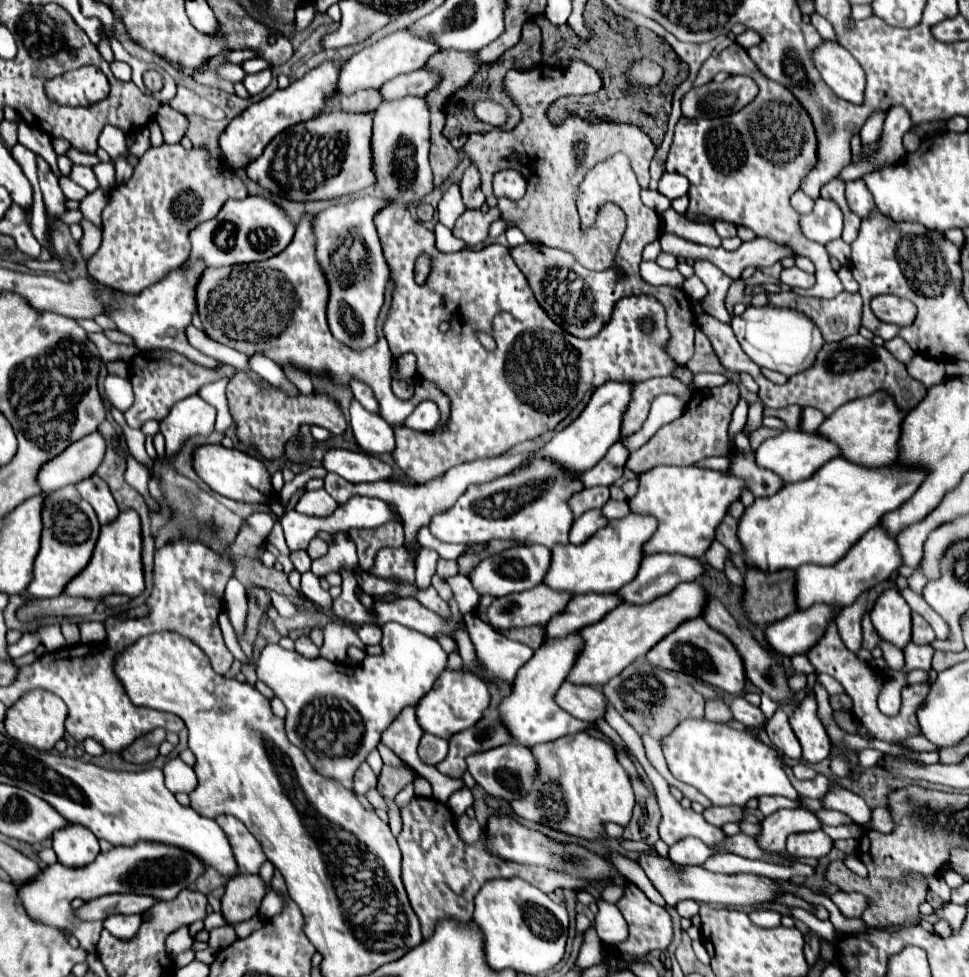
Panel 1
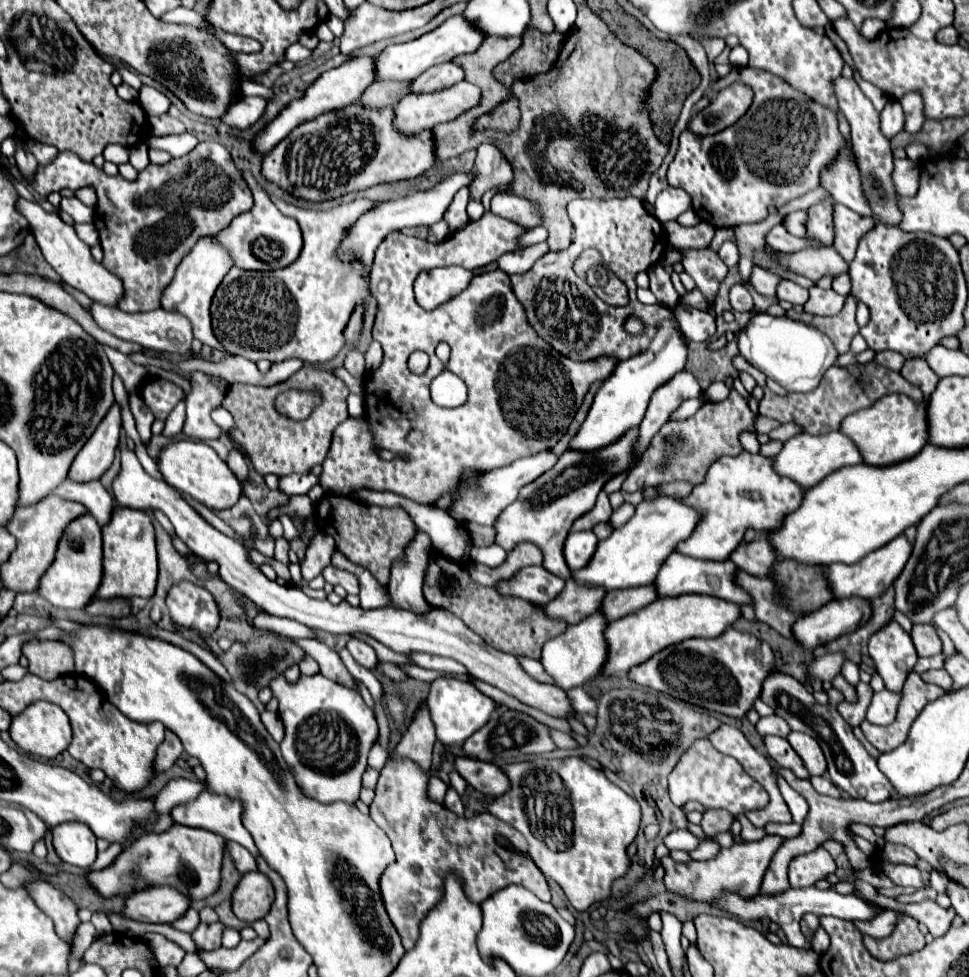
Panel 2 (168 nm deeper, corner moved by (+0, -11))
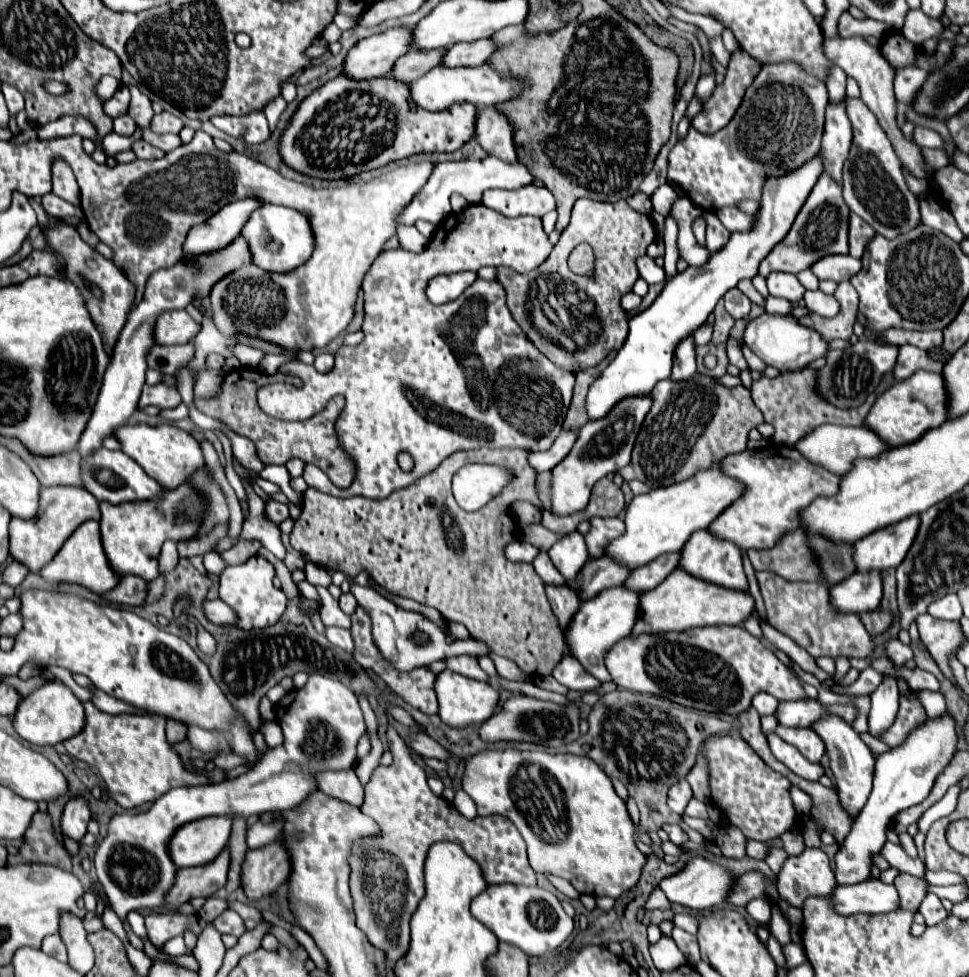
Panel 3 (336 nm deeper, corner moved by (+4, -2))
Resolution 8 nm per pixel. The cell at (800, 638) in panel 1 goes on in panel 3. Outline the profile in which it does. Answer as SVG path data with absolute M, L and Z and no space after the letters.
M854 572L844 582L830 588L830 602L840 614L864 614L880 606L882 600L882 574Z

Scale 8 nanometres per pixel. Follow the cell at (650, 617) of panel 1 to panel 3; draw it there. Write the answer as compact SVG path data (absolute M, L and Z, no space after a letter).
M674 570L660 586L648 590L640 596L640 616L630 632L630 638L642 634L662 634L662 632L682 632L702 626L722 626L744 622L754 608L754 598L748 592L728 590L698 578L692 578L684 570Z

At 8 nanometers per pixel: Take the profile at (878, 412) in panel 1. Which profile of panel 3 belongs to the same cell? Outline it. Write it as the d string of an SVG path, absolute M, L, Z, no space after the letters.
M916 372L908 380L892 384L884 394L880 394L864 418L864 426L872 430L886 446L896 448L916 442L926 430L940 426L946 420L946 390L942 374Z

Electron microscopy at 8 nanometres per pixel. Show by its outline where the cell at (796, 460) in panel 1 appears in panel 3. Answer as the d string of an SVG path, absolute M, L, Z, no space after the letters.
M836 424L818 426L810 434L806 434L802 440L798 440L794 448L800 454L804 454L804 458L808 458L808 462L824 466L824 470L828 470L832 474L848 472L856 458L874 458L874 456L888 450L888 446L874 432L870 432L868 428L864 428L864 426L848 428L848 426L836 426Z

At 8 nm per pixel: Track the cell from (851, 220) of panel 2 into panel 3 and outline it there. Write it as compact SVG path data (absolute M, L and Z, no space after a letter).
M850 212L850 228L848 228L848 244L850 244L850 256L860 258L864 252L864 246L870 242L870 238L876 232L872 230L872 226L868 226L868 222L864 222L858 214Z

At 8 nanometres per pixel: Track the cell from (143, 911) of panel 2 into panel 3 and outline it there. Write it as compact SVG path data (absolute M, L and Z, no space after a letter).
M222 850L222 854L206 866L178 870L172 888L164 896L164 908L178 908L196 896L212 896L226 884L228 860L228 850Z

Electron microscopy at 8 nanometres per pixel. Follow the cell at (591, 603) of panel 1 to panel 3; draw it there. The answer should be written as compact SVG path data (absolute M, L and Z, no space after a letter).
M678 554L660 556L652 564L632 570L628 580L624 582L624 586L628 586L628 590L636 590L638 594L654 590L676 568L676 562L678 562Z

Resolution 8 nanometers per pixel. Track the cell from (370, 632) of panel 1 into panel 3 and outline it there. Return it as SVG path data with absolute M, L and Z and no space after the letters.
M326 628L326 638L334 646L342 648L346 654L352 654L352 650L354 650L354 638L352 638L350 630L344 630L344 628Z

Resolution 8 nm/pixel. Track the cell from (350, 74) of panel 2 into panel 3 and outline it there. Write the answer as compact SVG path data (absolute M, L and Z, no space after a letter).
M390 28L360 40L344 60L344 76L356 80L386 76L394 62L410 50L412 28Z

